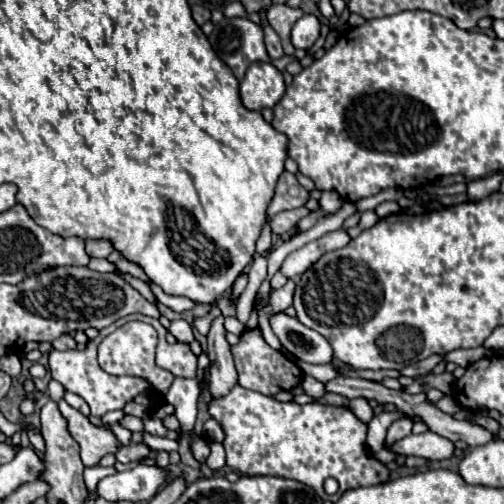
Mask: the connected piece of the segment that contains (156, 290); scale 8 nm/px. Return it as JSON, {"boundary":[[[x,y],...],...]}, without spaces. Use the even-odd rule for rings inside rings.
{"boundary":[[[150,282],[149,287],[152,289],[152,292],[154,295],[156,295],[156,298],[160,303],[169,307],[175,312],[180,313],[186,310],[191,310],[196,306],[196,303],[187,297],[167,295],[155,283]]]}

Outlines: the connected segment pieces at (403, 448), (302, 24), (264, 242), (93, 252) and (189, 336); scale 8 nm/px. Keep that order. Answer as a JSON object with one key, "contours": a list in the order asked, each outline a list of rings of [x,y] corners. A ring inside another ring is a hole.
{"contours":[[[[426,431],[422,435],[412,433],[412,435],[396,441],[388,449],[392,453],[396,453],[396,455],[402,455],[402,457],[416,455],[416,457],[424,457],[424,459],[430,459],[430,461],[442,461],[442,459],[452,457],[454,443],[448,441],[446,437],[440,437],[440,435],[432,433],[432,431]]],[[[302,15],[290,33],[290,41],[296,49],[310,49],[320,37],[320,21],[314,15]]],[[[266,222],[262,229],[262,233],[260,234],[260,238],[256,244],[256,252],[260,253],[261,255],[266,255],[268,251],[272,247],[272,232],[270,229],[269,222]]],[[[86,241],[88,257],[108,257],[112,253],[112,245],[108,241]]],[[[184,319],[172,321],[170,333],[176,337],[178,343],[192,343],[192,341],[194,341],[194,329],[192,329],[192,325],[186,323]]]]}

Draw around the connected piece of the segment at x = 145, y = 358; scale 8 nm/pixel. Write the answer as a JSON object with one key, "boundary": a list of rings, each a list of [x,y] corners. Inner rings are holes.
{"boundary":[[[128,321],[126,325],[118,327],[114,333],[102,339],[100,343],[100,367],[110,375],[134,375],[152,381],[152,389],[158,395],[164,395],[172,385],[170,373],[156,367],[154,363],[154,349],[156,349],[156,331],[152,325],[140,321]]]}

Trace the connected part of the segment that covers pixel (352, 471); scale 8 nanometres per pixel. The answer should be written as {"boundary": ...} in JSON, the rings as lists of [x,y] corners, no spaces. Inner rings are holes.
{"boundary":[[[236,385],[230,391],[230,395],[212,399],[208,403],[208,413],[224,427],[226,437],[222,444],[226,452],[226,465],[230,465],[234,471],[240,471],[244,475],[276,475],[276,477],[294,479],[312,487],[322,499],[332,503],[338,501],[342,493],[346,493],[348,489],[372,487],[388,479],[388,469],[366,453],[366,425],[360,419],[356,419],[356,415],[350,409],[328,407],[320,403],[312,403],[312,405],[280,403],[274,401],[272,397]],[[328,477],[334,477],[340,483],[336,495],[326,495],[324,491],[324,481]]]}

